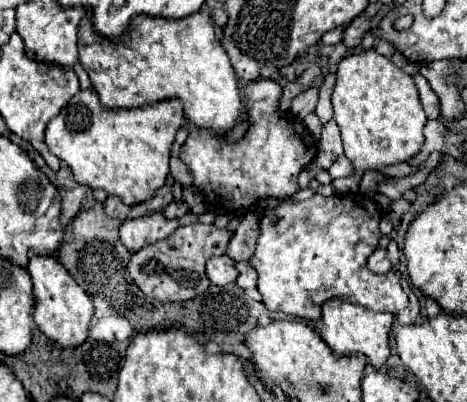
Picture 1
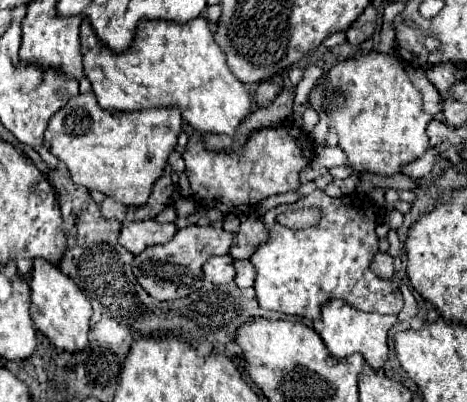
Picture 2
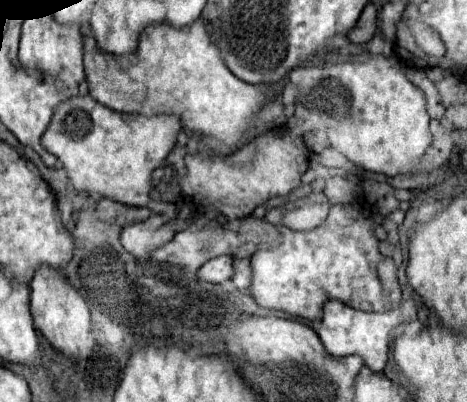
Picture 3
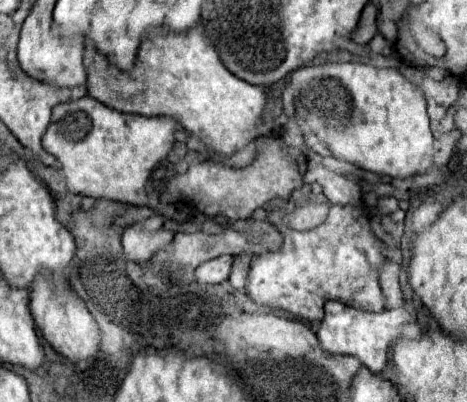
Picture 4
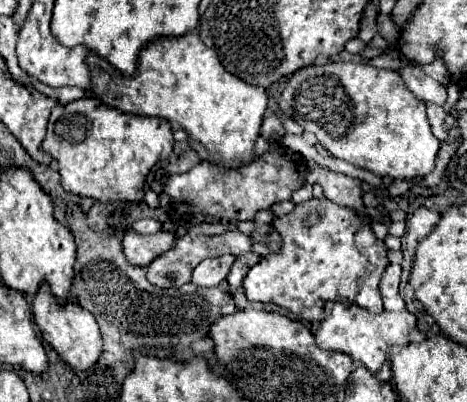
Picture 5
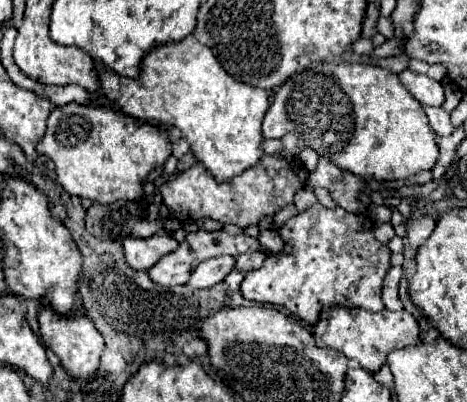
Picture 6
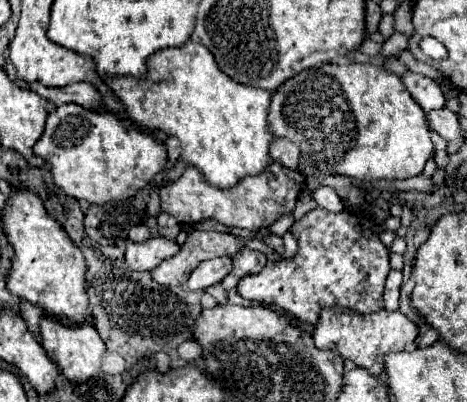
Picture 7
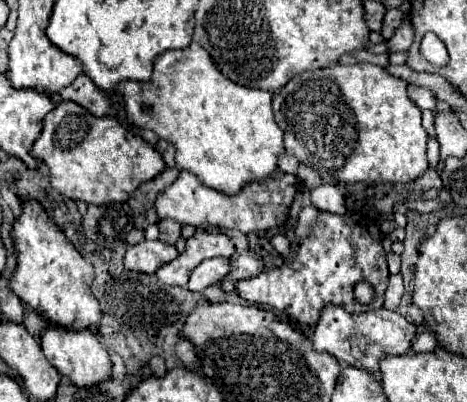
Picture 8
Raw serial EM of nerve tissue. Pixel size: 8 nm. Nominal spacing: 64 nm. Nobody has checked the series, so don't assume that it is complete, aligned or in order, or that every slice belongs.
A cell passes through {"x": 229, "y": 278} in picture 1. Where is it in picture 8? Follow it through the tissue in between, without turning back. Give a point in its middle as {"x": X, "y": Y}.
{"x": 211, "y": 271}

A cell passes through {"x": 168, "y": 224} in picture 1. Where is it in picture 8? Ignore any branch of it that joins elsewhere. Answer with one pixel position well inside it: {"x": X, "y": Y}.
{"x": 147, "y": 258}

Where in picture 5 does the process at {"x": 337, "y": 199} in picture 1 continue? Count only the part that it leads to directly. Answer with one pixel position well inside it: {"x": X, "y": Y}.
{"x": 339, "y": 259}

